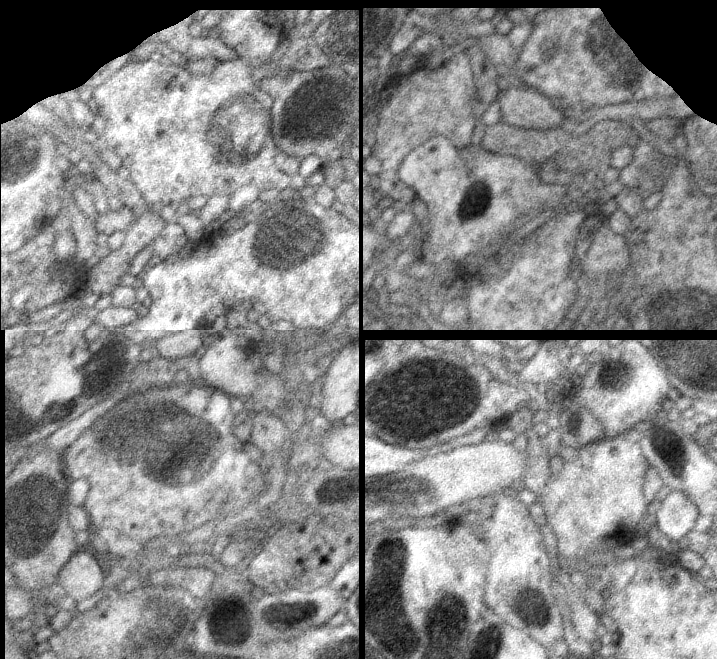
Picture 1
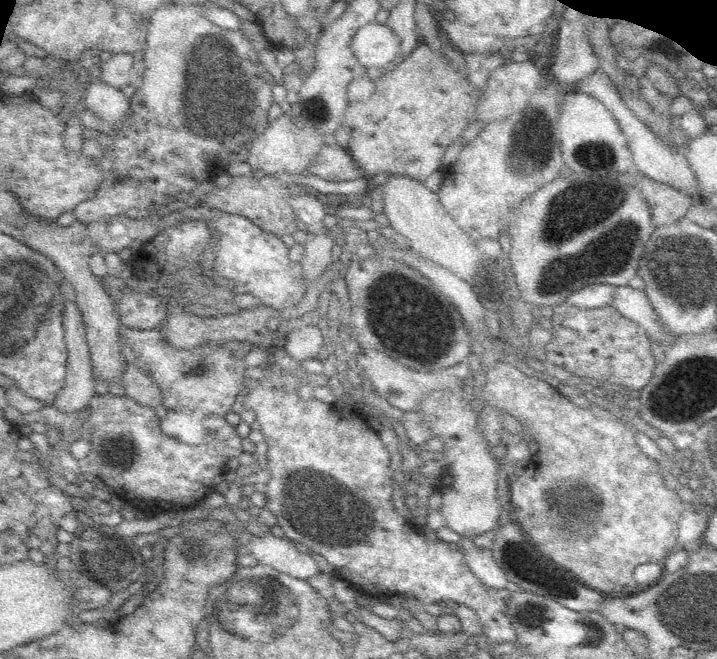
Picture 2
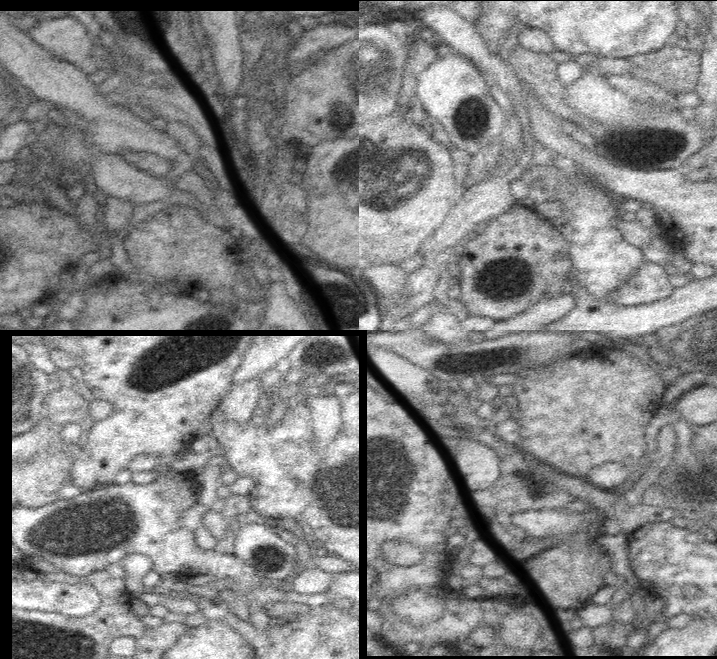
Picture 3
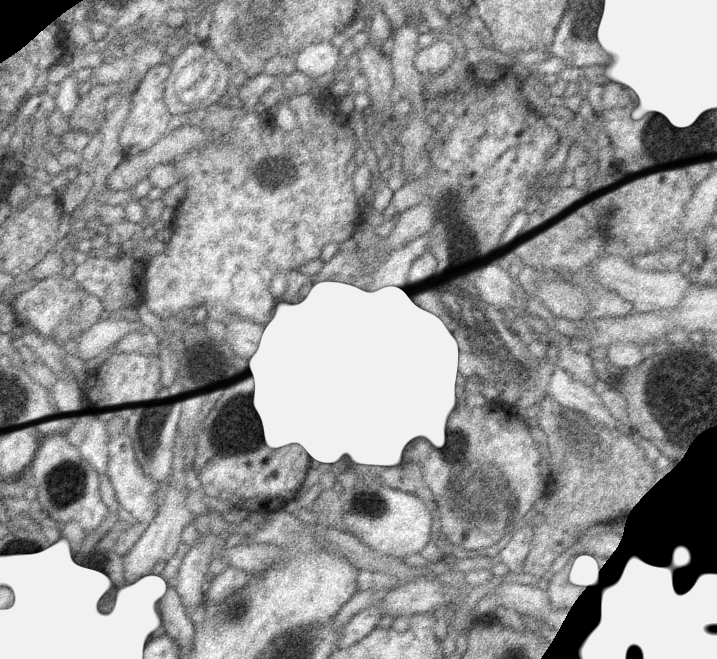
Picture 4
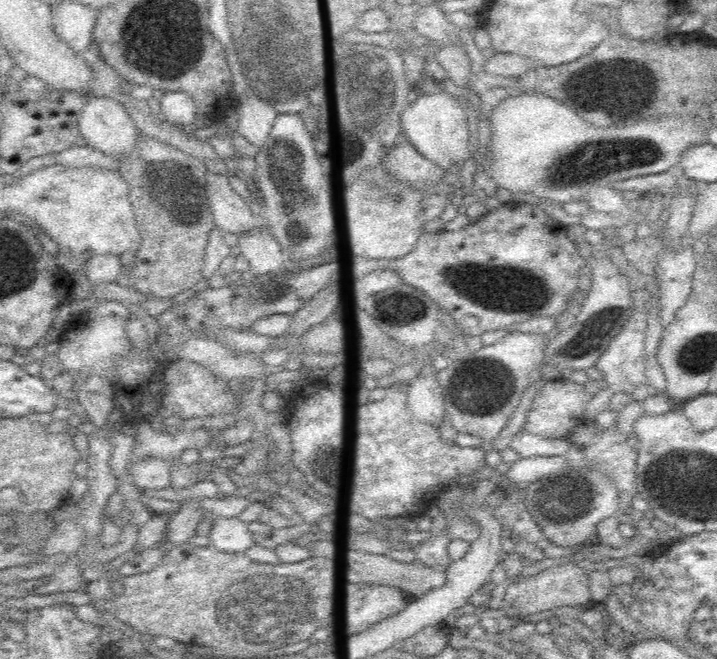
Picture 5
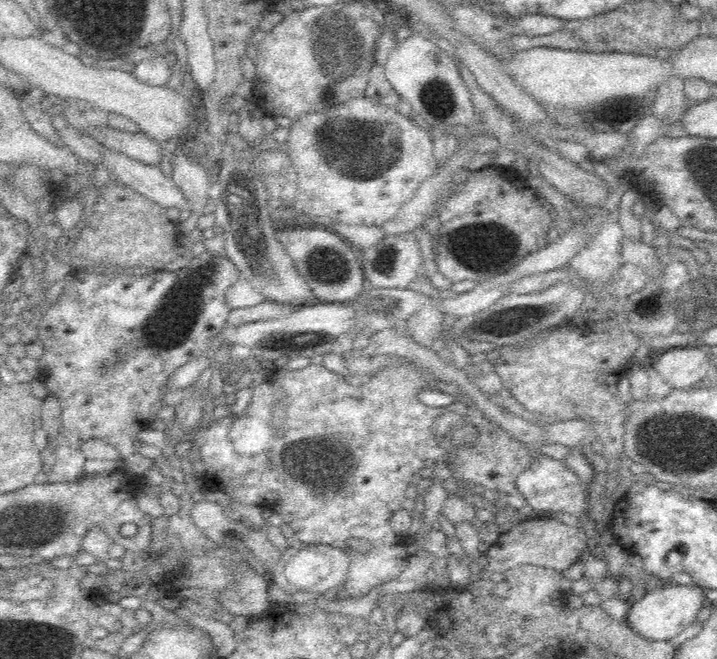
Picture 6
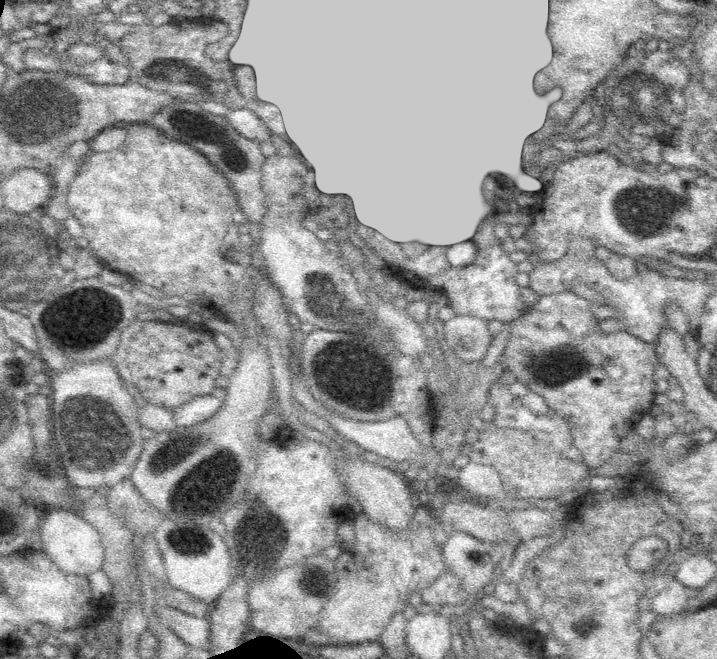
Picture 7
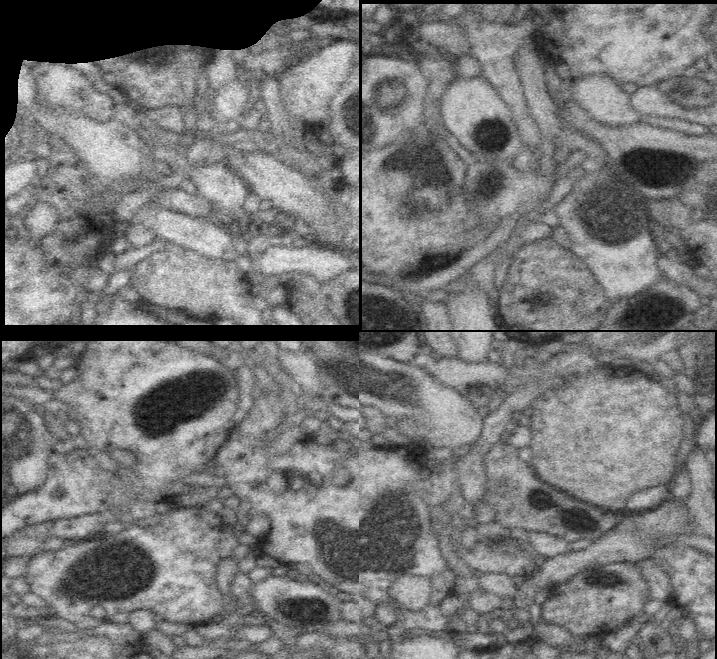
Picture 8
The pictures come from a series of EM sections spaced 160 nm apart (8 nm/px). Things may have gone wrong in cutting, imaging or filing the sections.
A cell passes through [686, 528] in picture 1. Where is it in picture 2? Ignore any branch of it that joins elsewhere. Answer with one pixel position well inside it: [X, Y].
[375, 45]

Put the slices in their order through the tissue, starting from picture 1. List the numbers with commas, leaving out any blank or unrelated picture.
1, 2, 7, 8, 3, 6, 4, 5

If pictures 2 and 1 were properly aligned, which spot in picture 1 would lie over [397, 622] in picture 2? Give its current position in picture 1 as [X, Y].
[158, 245]

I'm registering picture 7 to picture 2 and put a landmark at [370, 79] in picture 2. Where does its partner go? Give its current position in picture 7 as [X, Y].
[419, 609]

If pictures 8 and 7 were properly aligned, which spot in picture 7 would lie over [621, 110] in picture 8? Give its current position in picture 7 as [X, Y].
[59, 519]

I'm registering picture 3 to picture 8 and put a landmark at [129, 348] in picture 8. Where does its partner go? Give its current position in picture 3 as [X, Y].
[120, 299]

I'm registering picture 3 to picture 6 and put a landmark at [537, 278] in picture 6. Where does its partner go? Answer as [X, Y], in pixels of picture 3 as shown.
[553, 320]

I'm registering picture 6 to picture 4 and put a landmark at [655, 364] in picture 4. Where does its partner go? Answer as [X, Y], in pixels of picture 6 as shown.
[116, 55]

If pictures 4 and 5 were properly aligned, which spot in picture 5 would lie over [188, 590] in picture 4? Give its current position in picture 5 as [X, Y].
[657, 195]

